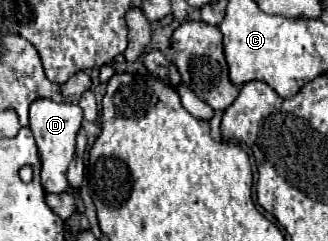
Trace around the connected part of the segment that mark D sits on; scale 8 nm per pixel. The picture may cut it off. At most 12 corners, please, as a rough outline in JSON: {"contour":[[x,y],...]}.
{"contour":[[49,98],[31,104],[41,184],[67,192],[83,110]]}

